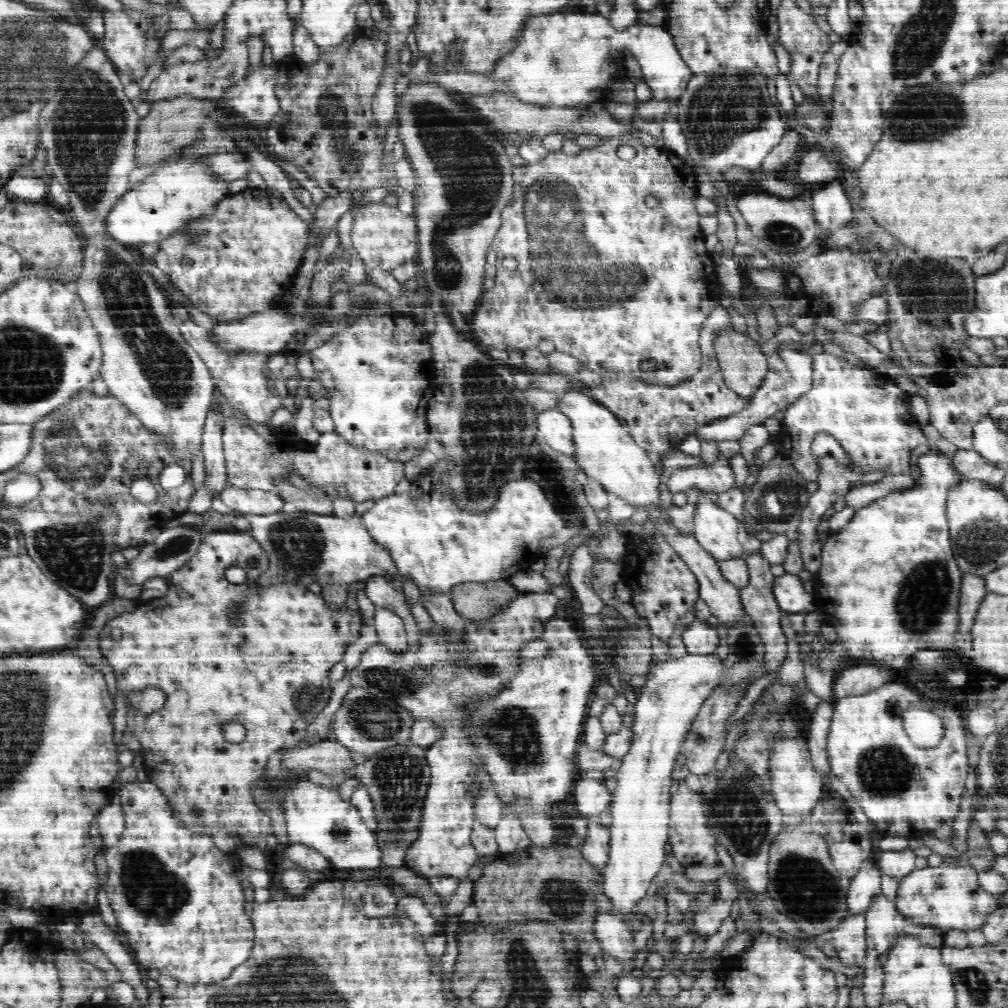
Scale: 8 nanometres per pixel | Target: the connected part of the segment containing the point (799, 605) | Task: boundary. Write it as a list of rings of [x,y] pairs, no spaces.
[[[785,573],[775,578],[773,594],[778,606],[787,613],[808,612],[815,609],[812,588],[797,575]]]

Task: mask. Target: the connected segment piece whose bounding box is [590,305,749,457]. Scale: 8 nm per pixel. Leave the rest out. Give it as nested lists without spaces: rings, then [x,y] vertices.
[[[718,305],[706,319],[699,338],[703,365],[686,382],[680,382],[676,386],[664,386],[663,384],[646,384],[625,374],[610,374],[606,378],[601,377],[600,386],[590,387],[600,403],[624,420],[636,444],[651,456],[668,453],[668,448],[678,448],[686,436],[694,434],[705,424],[746,410],[749,399],[739,398],[725,385],[725,378],[713,347],[713,340],[719,330],[732,327],[730,318],[724,306]]]

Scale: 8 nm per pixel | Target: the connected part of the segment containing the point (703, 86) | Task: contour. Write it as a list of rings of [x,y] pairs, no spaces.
[[[721,67],[716,73],[698,73],[690,78],[681,100],[675,107],[676,116],[681,124],[681,133],[687,142],[688,154],[700,167],[700,179],[722,184],[723,173],[731,167],[758,169],[766,154],[787,132],[786,120],[780,117],[779,104],[770,98],[766,87],[766,76],[761,72],[744,72],[742,69]]]

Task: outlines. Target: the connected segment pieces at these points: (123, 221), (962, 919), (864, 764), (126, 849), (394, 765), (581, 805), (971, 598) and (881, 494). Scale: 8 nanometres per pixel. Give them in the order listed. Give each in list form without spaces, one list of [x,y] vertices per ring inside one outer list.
[[[204,158],[178,160],[178,164],[166,166],[142,182],[128,194],[124,193],[118,204],[111,208],[105,220],[110,236],[118,242],[138,244],[140,242],[164,242],[178,228],[202,215],[211,215],[215,204],[228,196],[228,184],[213,172],[211,164],[206,172],[202,166]]]
[[[944,862],[936,867],[915,868],[901,878],[895,907],[900,914],[911,918],[914,924],[943,930],[956,928],[967,932],[980,929],[988,916],[998,910],[998,904],[994,894],[981,887],[976,871],[972,870],[972,865],[954,866],[954,863]]]
[[[882,684],[882,698],[870,698],[870,694],[835,698],[832,701],[831,718],[826,750],[828,753],[831,774],[836,775],[842,784],[856,798],[869,820],[876,822],[882,832],[892,836],[904,836],[907,839],[919,838],[928,830],[936,830],[940,824],[950,824],[958,816],[958,806],[964,794],[964,780],[968,772],[968,742],[962,718],[948,708],[932,706],[936,716],[942,719],[942,738],[932,750],[922,750],[912,744],[906,736],[902,714],[910,706],[918,706],[918,694],[902,684]]]
[[[136,780],[124,784],[124,786],[118,789],[117,794],[120,796],[120,804],[125,816],[125,829],[118,842],[114,846],[105,849],[106,864],[108,867],[108,880],[105,884],[105,890],[108,890],[108,898],[112,902],[112,908],[114,908],[114,914],[118,918],[120,930],[126,932],[128,944],[134,950],[133,958],[136,958],[136,962],[140,966],[144,966],[144,970],[158,969],[160,970],[160,974],[170,974],[170,976],[174,976],[180,983],[212,984],[220,982],[222,978],[228,978],[228,974],[236,966],[240,966],[242,962],[248,960],[254,944],[254,935],[256,935],[254,934],[252,922],[244,914],[244,904],[246,902],[244,902],[243,888],[238,886],[234,860],[218,850],[218,847],[212,841],[211,835],[198,835],[198,833],[192,834],[188,832],[188,829],[174,815],[174,811],[168,805],[166,797],[162,795],[160,788],[152,784],[149,780]]]
[[[396,744],[388,746],[368,757],[363,764],[354,764],[343,770],[348,778],[356,778],[367,789],[374,803],[374,820],[380,838],[375,840],[380,846],[382,865],[386,868],[402,867],[405,852],[420,836],[420,824],[424,804],[429,791],[431,772],[425,754],[427,747],[421,745]]]
[[[582,776],[574,787],[573,812],[577,816],[595,819],[606,808],[611,807],[613,795],[600,779]]]
[[[967,574],[963,578],[961,585],[961,597],[959,606],[962,608],[962,636],[968,638],[968,630],[972,628],[976,610],[979,609],[980,602],[985,599],[988,590],[986,589],[986,582],[981,577],[976,577],[974,574]]]
[[[910,475],[885,476],[874,483],[862,484],[850,489],[845,494],[846,507],[858,510],[868,506],[872,501],[884,498],[892,492],[910,488],[912,485],[914,485],[914,480]]]

